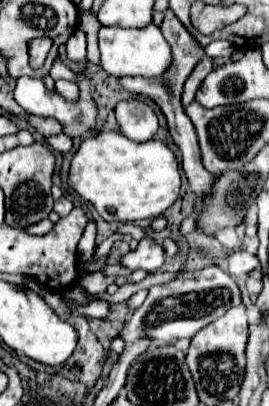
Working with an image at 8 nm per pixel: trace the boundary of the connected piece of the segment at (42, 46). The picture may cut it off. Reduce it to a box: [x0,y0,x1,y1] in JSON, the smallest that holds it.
[28,38,52,67]

